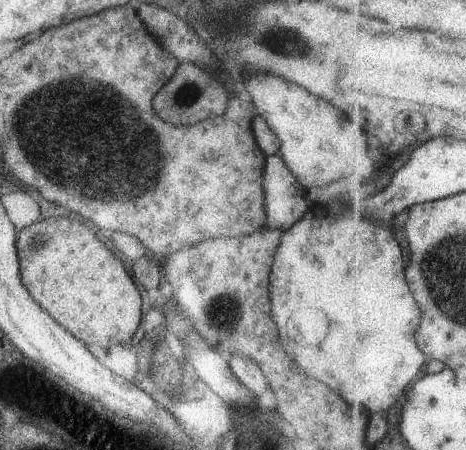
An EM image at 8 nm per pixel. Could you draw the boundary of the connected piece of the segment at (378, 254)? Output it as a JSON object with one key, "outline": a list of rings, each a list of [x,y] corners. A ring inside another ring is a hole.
{"outline":[[[313,199],[309,208],[303,213],[303,216],[287,230],[280,234],[280,243],[278,244],[273,264],[269,273],[269,300],[271,306],[271,316],[277,324],[279,330],[279,342],[283,346],[283,350],[291,356],[291,360],[305,370],[307,376],[323,382],[327,388],[331,388],[333,392],[337,392],[347,404],[363,404],[373,412],[381,412],[383,408],[389,408],[391,404],[395,404],[395,400],[405,392],[405,388],[409,386],[409,382],[419,374],[419,370],[423,369],[425,364],[425,354],[421,352],[421,348],[417,346],[415,340],[415,328],[421,322],[421,308],[413,296],[413,292],[409,290],[407,278],[405,278],[405,262],[403,262],[403,252],[399,242],[395,240],[392,229],[389,225],[383,228],[383,224],[379,222],[373,224],[373,221],[363,220],[359,218],[361,212],[354,206],[350,209],[339,210],[337,208],[326,205],[321,200]]]}

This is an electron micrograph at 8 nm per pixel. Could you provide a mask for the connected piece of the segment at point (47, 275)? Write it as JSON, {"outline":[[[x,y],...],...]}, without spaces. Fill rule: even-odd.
{"outline":[[[47,218],[17,232],[19,274],[31,298],[83,344],[108,348],[125,343],[140,322],[141,297],[123,264],[81,222]]]}

